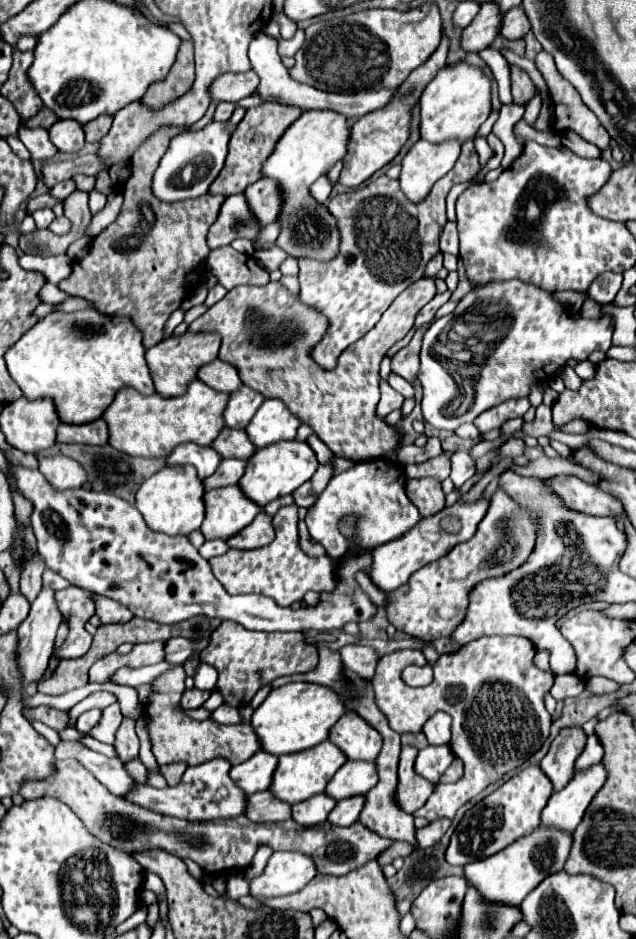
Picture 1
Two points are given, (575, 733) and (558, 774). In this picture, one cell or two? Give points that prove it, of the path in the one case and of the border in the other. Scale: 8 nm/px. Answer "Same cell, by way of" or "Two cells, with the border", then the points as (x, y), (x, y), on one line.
Same cell, by way of (559, 775)

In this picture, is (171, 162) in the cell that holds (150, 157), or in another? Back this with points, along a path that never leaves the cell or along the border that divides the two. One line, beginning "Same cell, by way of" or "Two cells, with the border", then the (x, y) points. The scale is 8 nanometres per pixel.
Two cells, with the border (188, 130), (185, 133), (176, 135), (170, 141), (168, 150), (164, 153), (153, 176), (153, 194), (160, 201), (175, 203), (201, 197), (209, 192)

